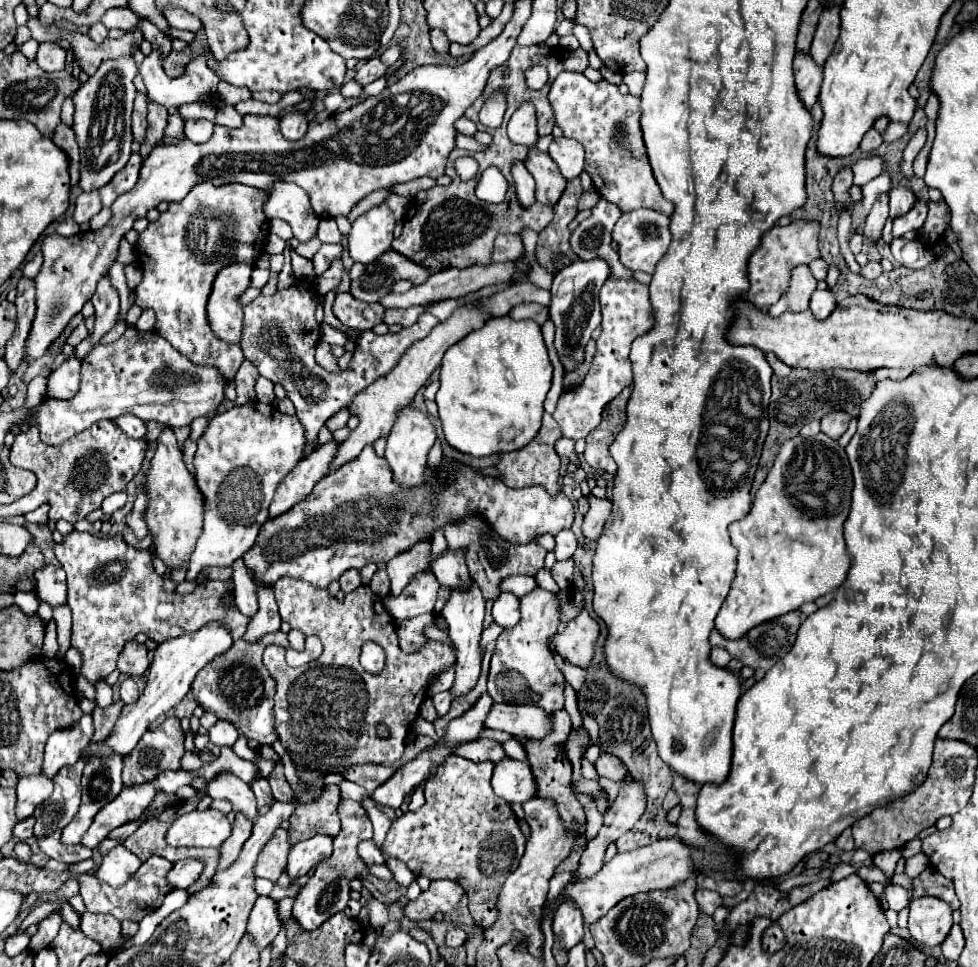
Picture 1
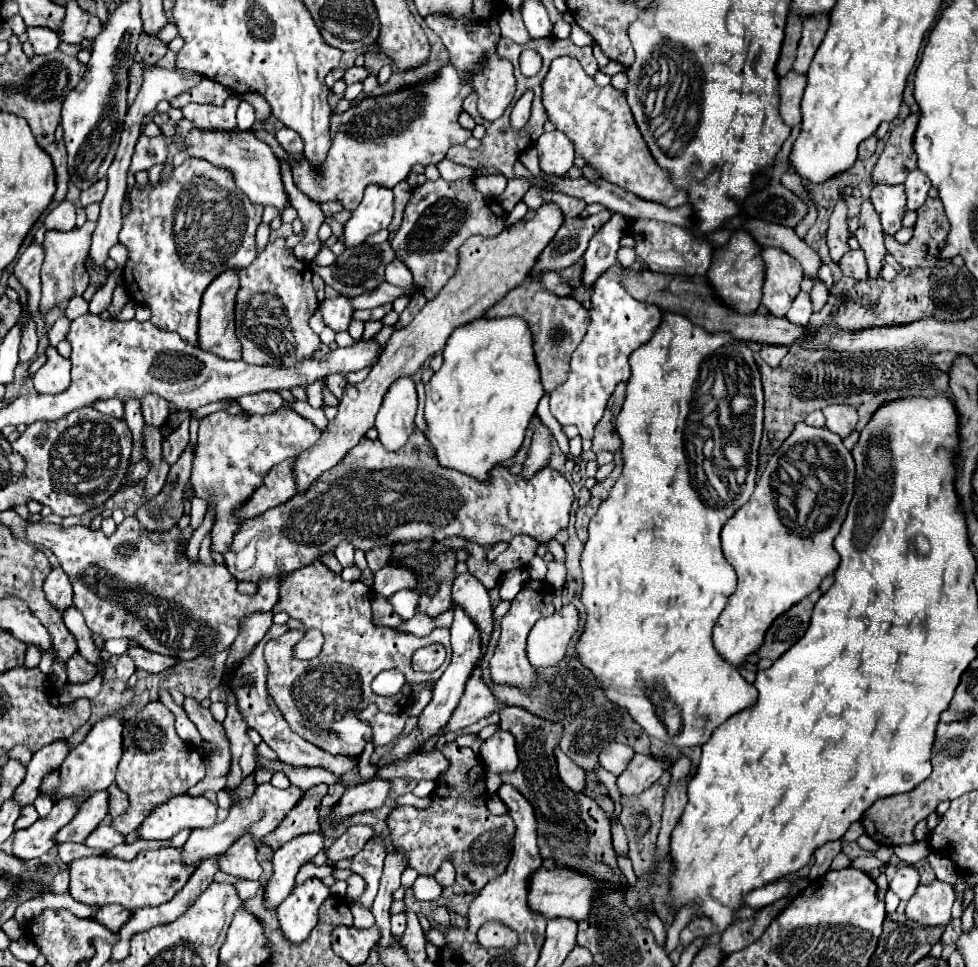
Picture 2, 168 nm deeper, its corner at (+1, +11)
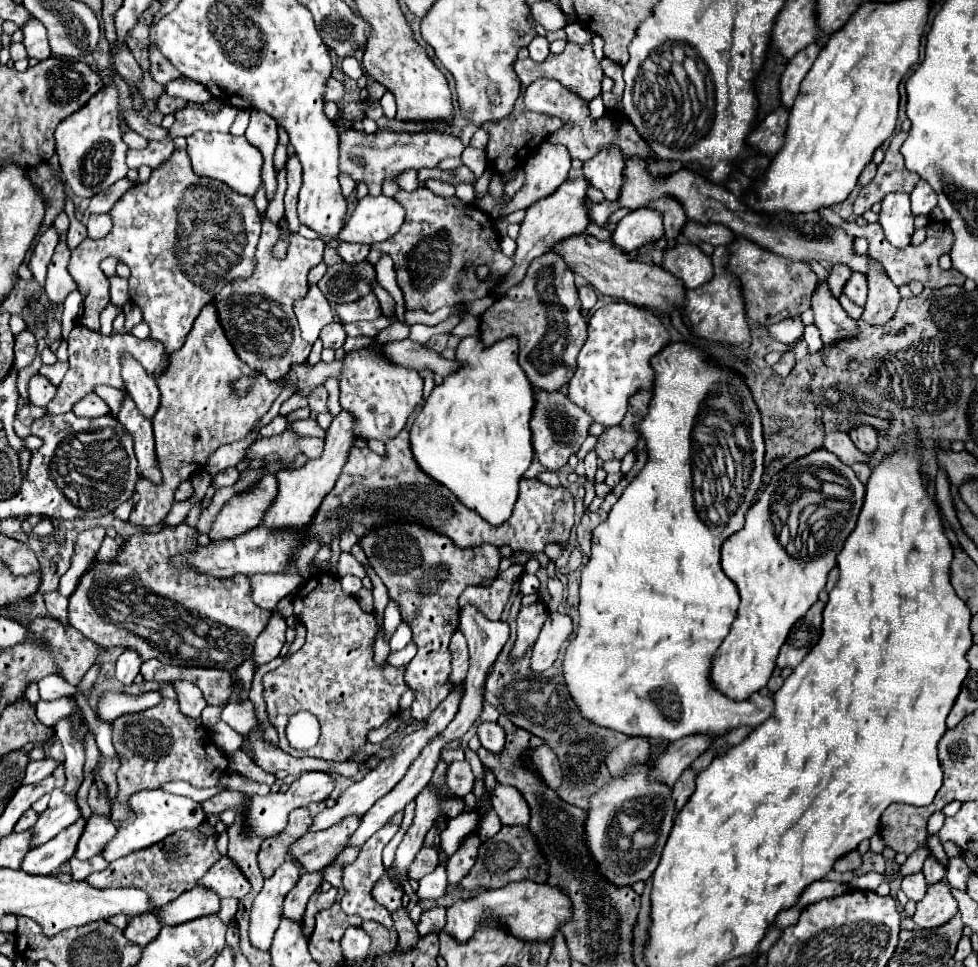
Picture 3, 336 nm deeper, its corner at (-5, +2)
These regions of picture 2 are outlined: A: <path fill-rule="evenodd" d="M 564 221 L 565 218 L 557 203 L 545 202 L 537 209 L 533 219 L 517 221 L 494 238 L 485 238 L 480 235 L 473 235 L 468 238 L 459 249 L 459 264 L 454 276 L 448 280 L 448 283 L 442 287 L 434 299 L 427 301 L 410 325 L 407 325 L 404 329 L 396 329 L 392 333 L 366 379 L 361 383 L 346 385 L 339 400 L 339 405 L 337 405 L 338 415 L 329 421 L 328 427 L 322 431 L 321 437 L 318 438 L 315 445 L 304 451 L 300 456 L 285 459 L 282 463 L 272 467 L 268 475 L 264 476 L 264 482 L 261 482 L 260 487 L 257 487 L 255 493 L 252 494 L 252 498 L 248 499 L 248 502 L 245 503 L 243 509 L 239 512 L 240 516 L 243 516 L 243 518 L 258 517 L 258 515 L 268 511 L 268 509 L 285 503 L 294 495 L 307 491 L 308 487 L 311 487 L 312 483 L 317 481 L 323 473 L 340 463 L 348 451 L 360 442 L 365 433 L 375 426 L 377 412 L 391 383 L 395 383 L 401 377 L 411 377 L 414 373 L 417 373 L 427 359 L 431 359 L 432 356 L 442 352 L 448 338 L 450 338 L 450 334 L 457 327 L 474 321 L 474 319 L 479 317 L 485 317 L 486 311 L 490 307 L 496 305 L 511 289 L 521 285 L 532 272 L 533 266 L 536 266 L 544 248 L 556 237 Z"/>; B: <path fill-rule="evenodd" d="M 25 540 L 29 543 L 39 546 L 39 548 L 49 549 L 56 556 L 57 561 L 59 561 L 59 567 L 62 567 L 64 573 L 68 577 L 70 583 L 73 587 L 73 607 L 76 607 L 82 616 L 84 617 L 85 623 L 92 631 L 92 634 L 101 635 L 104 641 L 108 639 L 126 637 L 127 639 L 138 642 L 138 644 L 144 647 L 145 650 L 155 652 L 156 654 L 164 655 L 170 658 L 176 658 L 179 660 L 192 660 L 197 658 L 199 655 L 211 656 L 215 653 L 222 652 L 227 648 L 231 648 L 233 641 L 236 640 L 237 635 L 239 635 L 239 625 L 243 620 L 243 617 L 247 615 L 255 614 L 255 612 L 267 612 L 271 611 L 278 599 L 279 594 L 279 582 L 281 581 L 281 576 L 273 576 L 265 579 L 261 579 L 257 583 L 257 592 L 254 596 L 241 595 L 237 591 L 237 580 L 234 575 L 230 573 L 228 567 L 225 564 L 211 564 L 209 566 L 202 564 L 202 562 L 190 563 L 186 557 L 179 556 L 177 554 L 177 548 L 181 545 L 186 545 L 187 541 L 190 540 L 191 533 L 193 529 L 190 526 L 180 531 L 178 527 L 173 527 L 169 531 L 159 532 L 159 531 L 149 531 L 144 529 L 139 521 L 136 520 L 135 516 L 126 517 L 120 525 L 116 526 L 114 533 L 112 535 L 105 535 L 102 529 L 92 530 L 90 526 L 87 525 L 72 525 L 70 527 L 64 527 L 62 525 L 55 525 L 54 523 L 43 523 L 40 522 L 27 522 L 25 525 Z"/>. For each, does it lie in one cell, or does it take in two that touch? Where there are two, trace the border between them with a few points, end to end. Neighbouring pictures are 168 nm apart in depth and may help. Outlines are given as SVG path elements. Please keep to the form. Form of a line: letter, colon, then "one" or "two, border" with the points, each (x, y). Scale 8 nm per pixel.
A: two, border (298, 456), (292, 466), (297, 493)
B: one

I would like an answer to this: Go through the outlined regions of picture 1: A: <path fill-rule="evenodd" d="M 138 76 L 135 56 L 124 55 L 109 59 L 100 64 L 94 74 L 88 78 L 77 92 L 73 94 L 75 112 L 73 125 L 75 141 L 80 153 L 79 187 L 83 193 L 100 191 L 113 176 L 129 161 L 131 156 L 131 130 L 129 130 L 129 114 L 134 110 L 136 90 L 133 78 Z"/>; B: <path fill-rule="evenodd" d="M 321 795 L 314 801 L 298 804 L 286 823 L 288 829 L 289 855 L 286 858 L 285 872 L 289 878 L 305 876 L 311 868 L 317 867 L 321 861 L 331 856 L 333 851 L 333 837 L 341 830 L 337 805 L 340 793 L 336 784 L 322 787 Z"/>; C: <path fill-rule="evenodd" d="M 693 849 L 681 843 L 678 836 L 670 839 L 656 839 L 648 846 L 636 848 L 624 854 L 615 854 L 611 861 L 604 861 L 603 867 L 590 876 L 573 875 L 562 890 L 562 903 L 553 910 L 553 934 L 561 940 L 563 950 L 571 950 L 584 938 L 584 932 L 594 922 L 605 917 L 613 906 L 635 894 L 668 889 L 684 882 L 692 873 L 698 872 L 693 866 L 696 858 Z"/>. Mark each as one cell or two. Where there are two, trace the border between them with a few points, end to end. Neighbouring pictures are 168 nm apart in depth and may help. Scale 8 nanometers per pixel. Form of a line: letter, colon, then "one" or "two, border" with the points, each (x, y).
A: one
B: two, border (332, 837), (316, 833), (290, 847)
C: two, border (563, 900), (570, 903), (578, 911), (581, 915), (581, 921), (587, 927)

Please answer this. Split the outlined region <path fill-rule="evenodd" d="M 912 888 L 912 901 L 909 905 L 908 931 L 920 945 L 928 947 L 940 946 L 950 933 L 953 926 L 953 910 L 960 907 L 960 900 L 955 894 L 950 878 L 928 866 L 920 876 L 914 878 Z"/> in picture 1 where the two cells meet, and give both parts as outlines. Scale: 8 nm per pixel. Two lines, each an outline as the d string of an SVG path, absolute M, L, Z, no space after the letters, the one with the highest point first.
M928 866L920 876L912 881L912 899L919 897L940 898L942 901L947 902L952 910L959 909L960 900L955 894L950 878L945 878L943 874L940 874L932 867Z
M919 897L909 905L908 931L920 945L940 946L953 926L953 910L940 898Z

